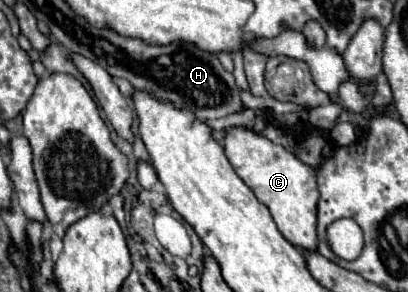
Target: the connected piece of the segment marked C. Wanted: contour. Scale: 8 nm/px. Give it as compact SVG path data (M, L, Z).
M242 127L226 129L224 151L236 175L254 191L256 199L270 209L270 215L282 237L306 253L316 251L316 207L320 197L316 171L302 163L296 155L286 151L282 145L276 145L266 137Z

